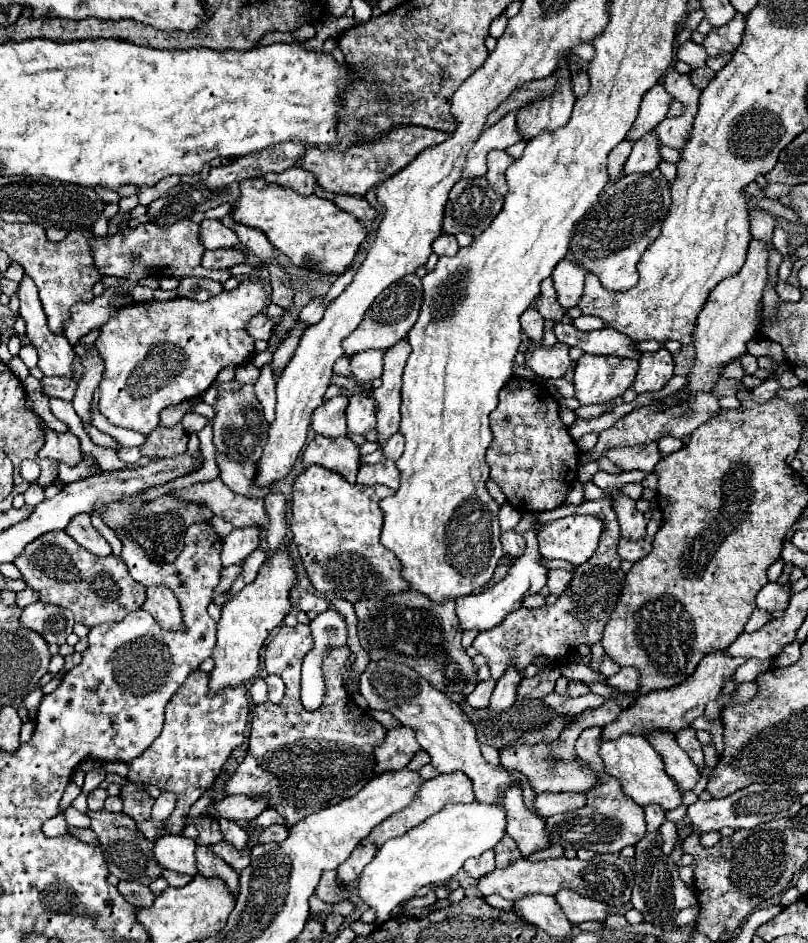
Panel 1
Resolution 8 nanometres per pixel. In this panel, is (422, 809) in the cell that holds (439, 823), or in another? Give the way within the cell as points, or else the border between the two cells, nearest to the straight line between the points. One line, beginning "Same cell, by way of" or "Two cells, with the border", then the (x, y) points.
Two cells, with the border (378, 848), (381, 848), (387, 841), (402, 837), (411, 829), (422, 825), (429, 817), (441, 811), (445, 805), (453, 803), (467, 804), (476, 800)

